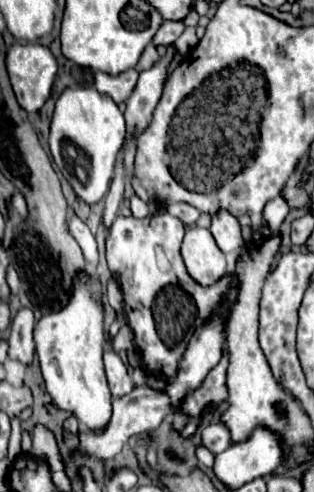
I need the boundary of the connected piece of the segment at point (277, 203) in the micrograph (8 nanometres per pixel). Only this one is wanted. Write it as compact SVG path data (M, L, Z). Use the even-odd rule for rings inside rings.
M276 197L276 199L272 199L272 201L264 207L264 211L262 211L262 221L264 221L272 231L276 231L276 229L282 225L286 213L288 213L288 203L286 203L282 197Z

